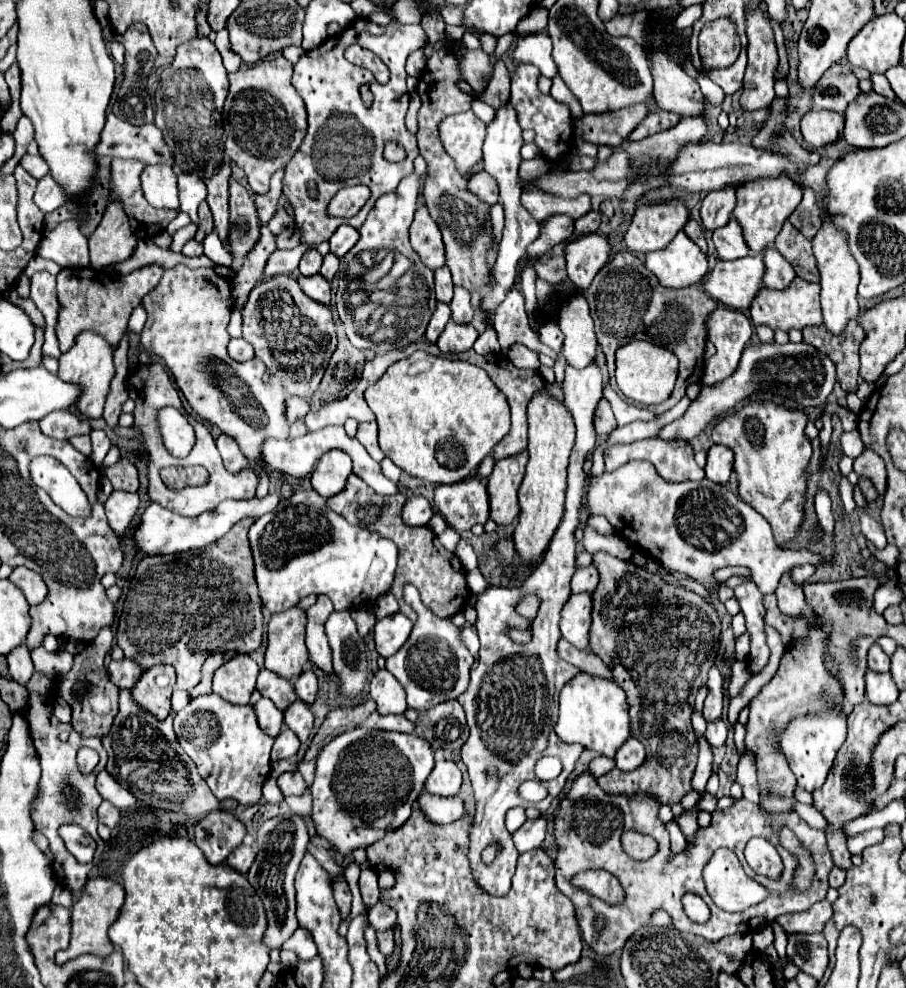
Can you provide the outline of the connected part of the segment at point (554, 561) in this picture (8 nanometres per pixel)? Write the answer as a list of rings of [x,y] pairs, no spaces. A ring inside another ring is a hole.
[[[592,361],[584,369],[574,369],[572,365],[566,365],[566,375],[562,381],[564,391],[564,403],[570,409],[574,423],[576,423],[576,443],[570,455],[568,465],[568,487],[566,487],[566,513],[564,519],[548,547],[548,553],[544,555],[540,567],[530,575],[530,579],[522,587],[514,589],[502,589],[502,587],[486,587],[482,593],[470,593],[470,599],[476,599],[476,631],[480,637],[480,655],[478,665],[470,669],[470,685],[462,697],[458,697],[458,703],[466,711],[466,721],[470,727],[470,737],[462,747],[462,761],[468,767],[468,775],[474,787],[476,795],[476,817],[474,825],[470,829],[470,865],[474,879],[478,879],[478,885],[482,885],[492,895],[506,895],[510,891],[510,881],[516,871],[518,861],[518,849],[514,847],[512,835],[504,827],[506,811],[516,805],[530,805],[518,797],[518,785],[526,779],[534,779],[534,763],[544,755],[562,755],[562,773],[546,783],[548,797],[540,803],[534,803],[538,811],[546,811],[550,803],[556,799],[556,795],[562,791],[568,775],[574,769],[574,763],[578,761],[580,753],[584,751],[578,743],[564,743],[554,735],[554,723],[558,717],[558,693],[560,689],[580,671],[574,669],[574,665],[566,663],[556,655],[556,643],[562,637],[558,631],[560,611],[564,603],[570,597],[570,579],[574,575],[576,563],[574,563],[574,529],[580,519],[582,511],[582,493],[586,493],[586,473],[582,471],[584,459],[594,451],[596,447],[596,433],[592,427],[592,417],[598,399],[602,397],[602,373],[596,361]],[[536,595],[540,597],[540,607],[534,619],[526,619],[516,611],[516,605],[522,597]],[[506,625],[532,629],[532,641],[528,645],[518,645],[510,641],[502,629]],[[510,689],[530,689],[528,699],[524,699],[524,707],[520,707],[520,719],[518,719],[518,735],[510,737]],[[522,731],[522,755],[506,755],[510,747],[520,739]],[[468,749],[480,751],[482,755],[470,755]],[[492,841],[498,841],[502,851],[494,859],[494,863],[484,865],[480,859],[480,853],[486,845]]]

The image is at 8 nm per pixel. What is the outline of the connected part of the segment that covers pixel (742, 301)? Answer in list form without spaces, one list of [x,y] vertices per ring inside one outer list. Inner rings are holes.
[[[746,255],[734,261],[718,259],[714,271],[710,271],[698,287],[712,299],[722,301],[726,307],[744,311],[750,307],[756,291],[762,287],[764,263],[762,255]]]

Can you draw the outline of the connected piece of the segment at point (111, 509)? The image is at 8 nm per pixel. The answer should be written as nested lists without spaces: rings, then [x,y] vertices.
[[[112,491],[104,507],[110,527],[118,533],[118,537],[122,537],[130,531],[130,521],[138,509],[138,495],[128,491]]]

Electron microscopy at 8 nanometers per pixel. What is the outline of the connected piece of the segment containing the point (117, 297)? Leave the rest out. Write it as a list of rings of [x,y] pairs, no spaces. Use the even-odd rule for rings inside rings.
[[[160,265],[140,267],[124,277],[112,277],[92,267],[62,269],[58,273],[60,311],[58,311],[58,325],[56,325],[56,337],[60,343],[60,351],[66,353],[74,345],[76,337],[84,331],[94,331],[100,337],[106,337],[112,349],[118,349],[118,343],[126,333],[126,325],[128,325],[132,311],[140,305],[142,297],[158,285],[160,279],[162,279]]]

